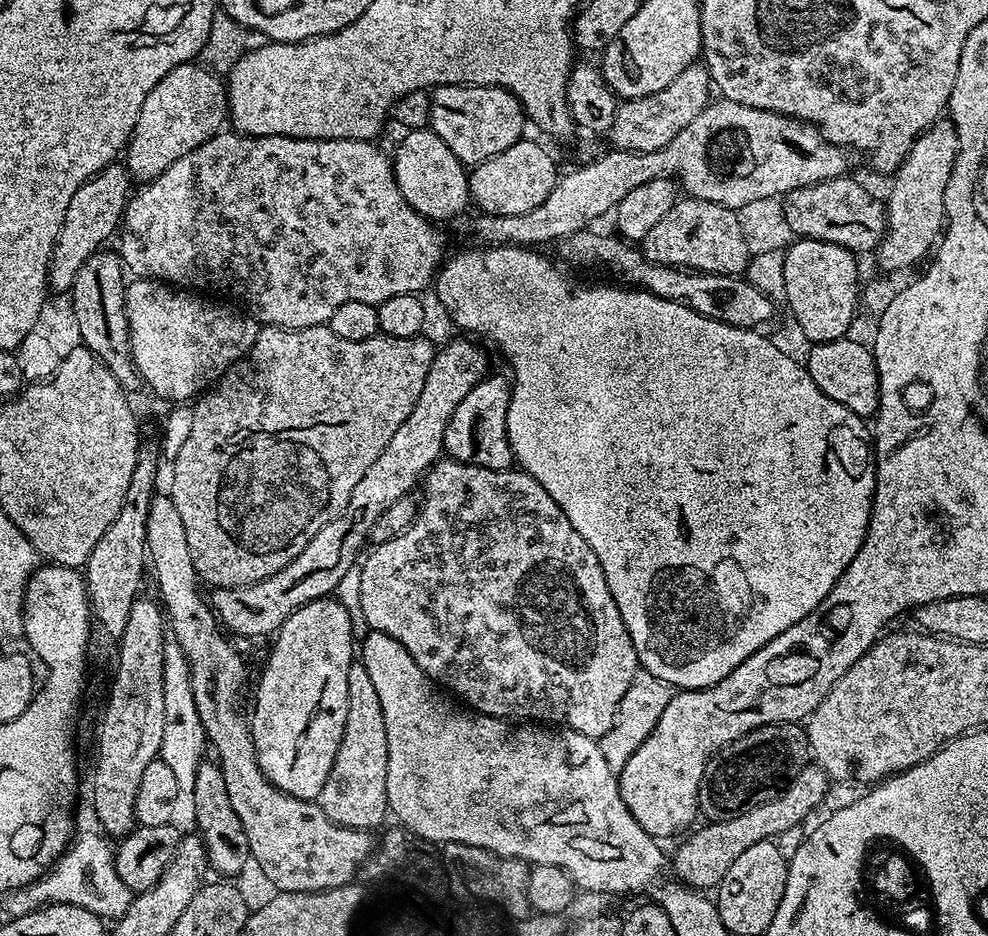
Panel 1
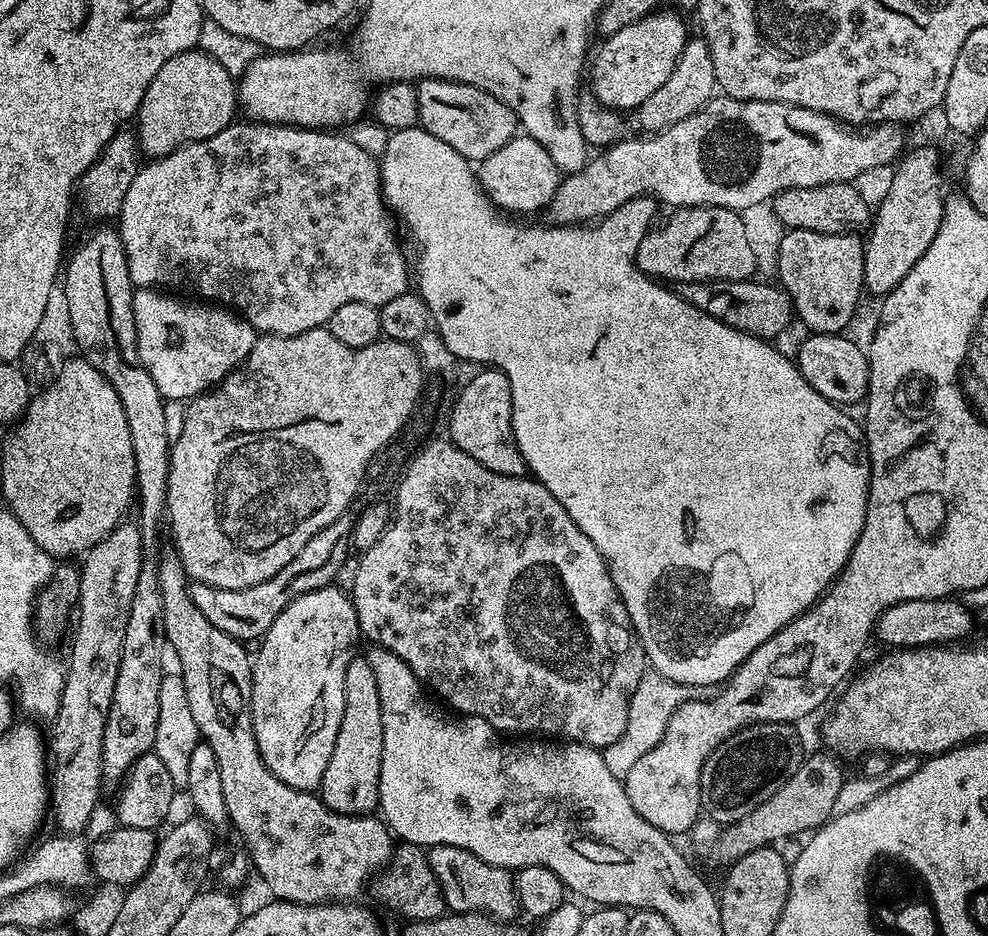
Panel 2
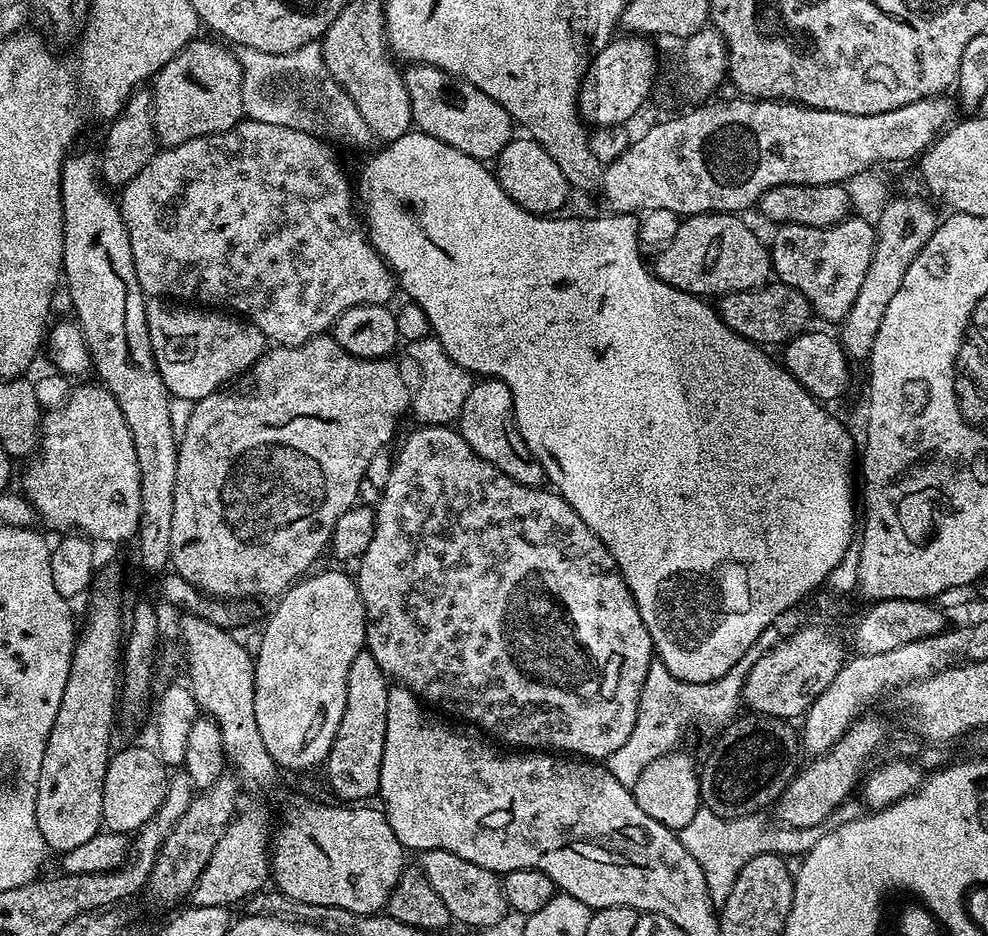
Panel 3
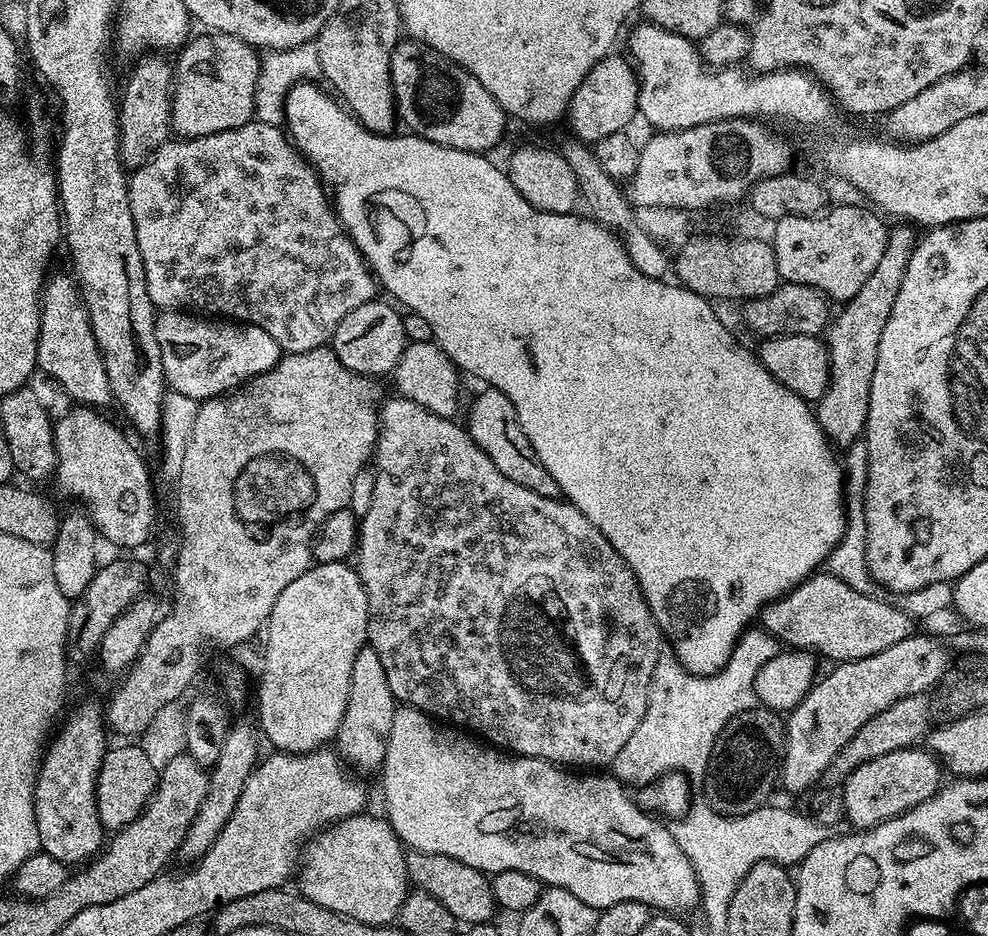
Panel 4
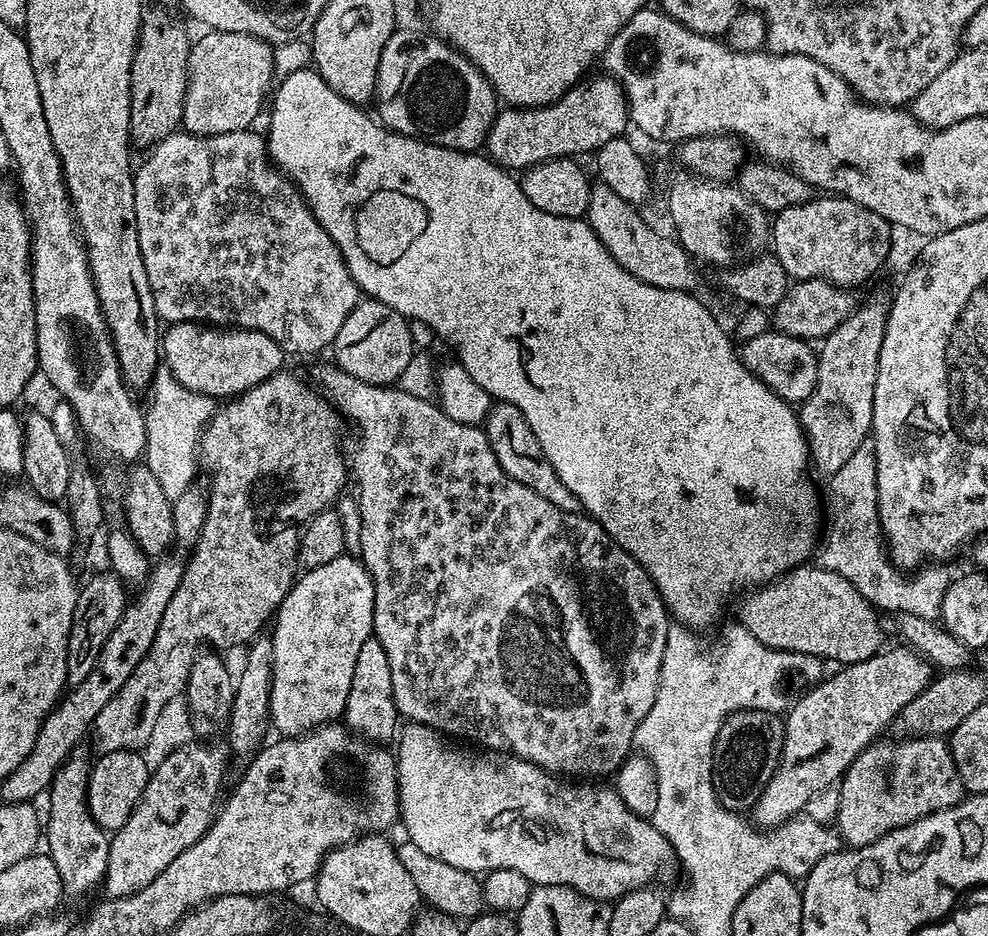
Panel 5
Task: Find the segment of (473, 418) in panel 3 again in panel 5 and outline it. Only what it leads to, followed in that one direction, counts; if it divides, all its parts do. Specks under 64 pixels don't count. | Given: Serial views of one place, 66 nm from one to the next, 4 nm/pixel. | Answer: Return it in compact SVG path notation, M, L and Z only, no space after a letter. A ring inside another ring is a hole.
M505 400L493 403L482 427L490 442L490 450L494 450L494 458L498 458L498 466L502 466L502 470L506 470L506 474L510 474L514 482L522 482L522 486L530 486L530 490L546 498L546 502L554 502L558 510L581 511L578 498L570 494L566 482L558 478L558 470L550 466L550 458L542 454L542 446L538 446L538 438L534 438L534 430L530 430L530 422L526 422L526 414L522 414L518 406Z

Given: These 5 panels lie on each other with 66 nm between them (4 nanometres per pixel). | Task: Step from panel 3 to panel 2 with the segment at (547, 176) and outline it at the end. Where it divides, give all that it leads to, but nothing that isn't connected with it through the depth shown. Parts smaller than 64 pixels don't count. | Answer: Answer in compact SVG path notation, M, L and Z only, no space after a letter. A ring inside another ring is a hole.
M517 134L510 142L506 142L506 146L502 146L502 150L498 150L487 156L485 160L479 161L478 179L480 185L484 187L484 193L492 199L497 208L508 214L516 214L512 212L536 212L539 208L540 211L547 209L548 203L551 202L558 190L562 173L554 166L554 158L550 158L550 154L546 154L544 147L538 142L534 142L532 136Z

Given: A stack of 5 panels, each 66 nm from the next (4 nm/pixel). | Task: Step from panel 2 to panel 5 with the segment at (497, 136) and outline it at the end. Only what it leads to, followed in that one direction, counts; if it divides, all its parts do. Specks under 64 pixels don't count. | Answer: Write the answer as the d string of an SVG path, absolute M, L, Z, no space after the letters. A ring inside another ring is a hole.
M404 26L397 27L390 42L386 42L382 48L382 62L378 62L375 104L375 115L379 123L392 132L420 137L429 144L452 148L455 152L476 152L479 144L481 147L487 141L488 131L498 111L498 97L488 79L462 53L431 31L419 32L416 28Z

